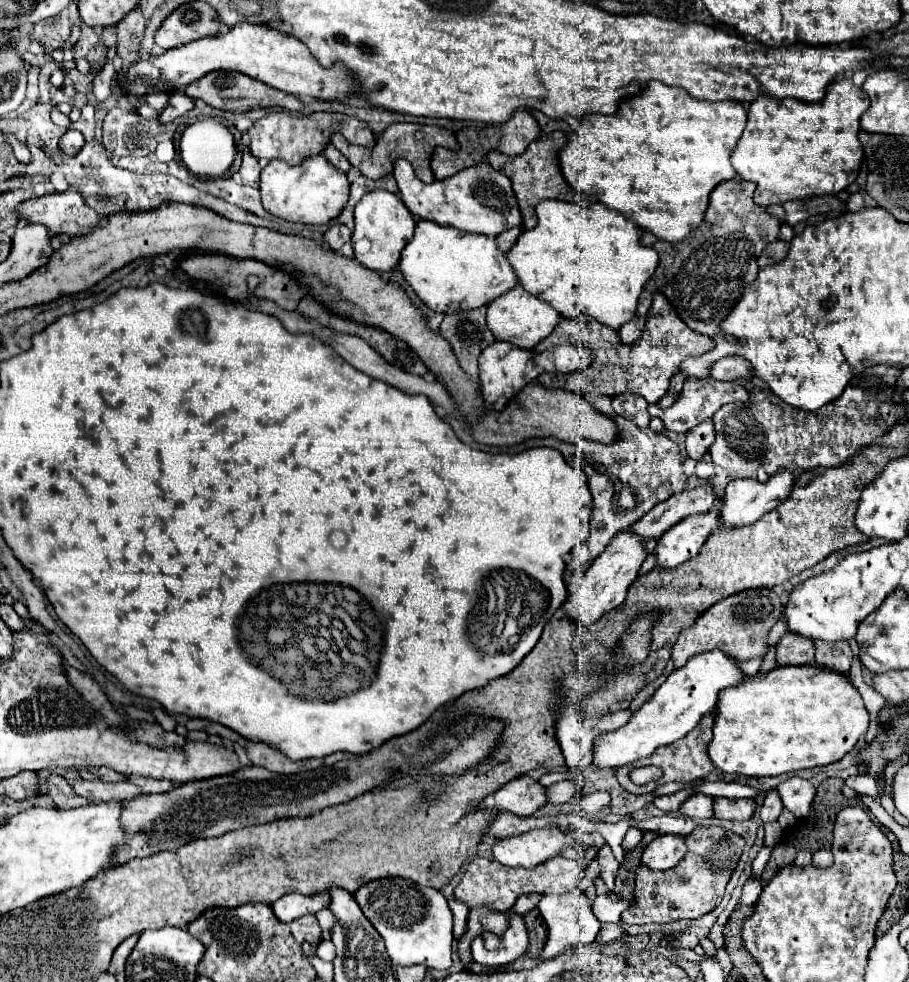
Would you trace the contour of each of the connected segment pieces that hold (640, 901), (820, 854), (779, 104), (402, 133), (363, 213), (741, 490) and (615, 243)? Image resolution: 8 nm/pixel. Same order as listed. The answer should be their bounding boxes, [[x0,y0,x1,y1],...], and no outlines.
[[622,827,744,925],[812,849,832,869],[732,79,870,207],[330,123,458,183],[352,191,416,273],[720,469,794,527],[508,199,658,331]]

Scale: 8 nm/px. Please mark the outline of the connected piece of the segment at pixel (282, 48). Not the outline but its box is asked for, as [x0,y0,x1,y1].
[122,23,354,99]

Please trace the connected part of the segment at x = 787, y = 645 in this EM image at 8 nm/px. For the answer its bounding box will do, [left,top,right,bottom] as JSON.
[776,633,814,665]

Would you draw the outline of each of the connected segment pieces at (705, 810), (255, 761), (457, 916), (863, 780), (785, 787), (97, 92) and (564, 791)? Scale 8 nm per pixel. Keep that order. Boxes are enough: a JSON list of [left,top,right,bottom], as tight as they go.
[[679,795,714,819],[244,739,322,773],[450,899,468,941],[846,775,878,801],[778,777,816,819],[94,47,117,103],[546,781,580,805]]

